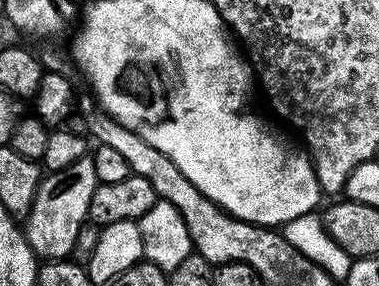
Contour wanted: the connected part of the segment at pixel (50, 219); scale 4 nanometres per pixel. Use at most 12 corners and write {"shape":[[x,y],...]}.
{"shape":[[90,155],[40,180],[25,218],[36,258],[67,259],[99,184]]}

